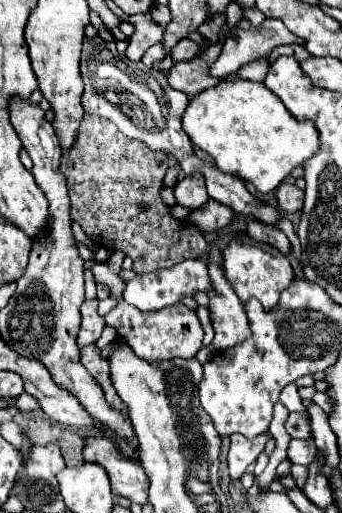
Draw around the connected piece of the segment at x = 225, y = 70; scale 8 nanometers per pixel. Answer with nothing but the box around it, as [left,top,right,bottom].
[209,18,301,78]

